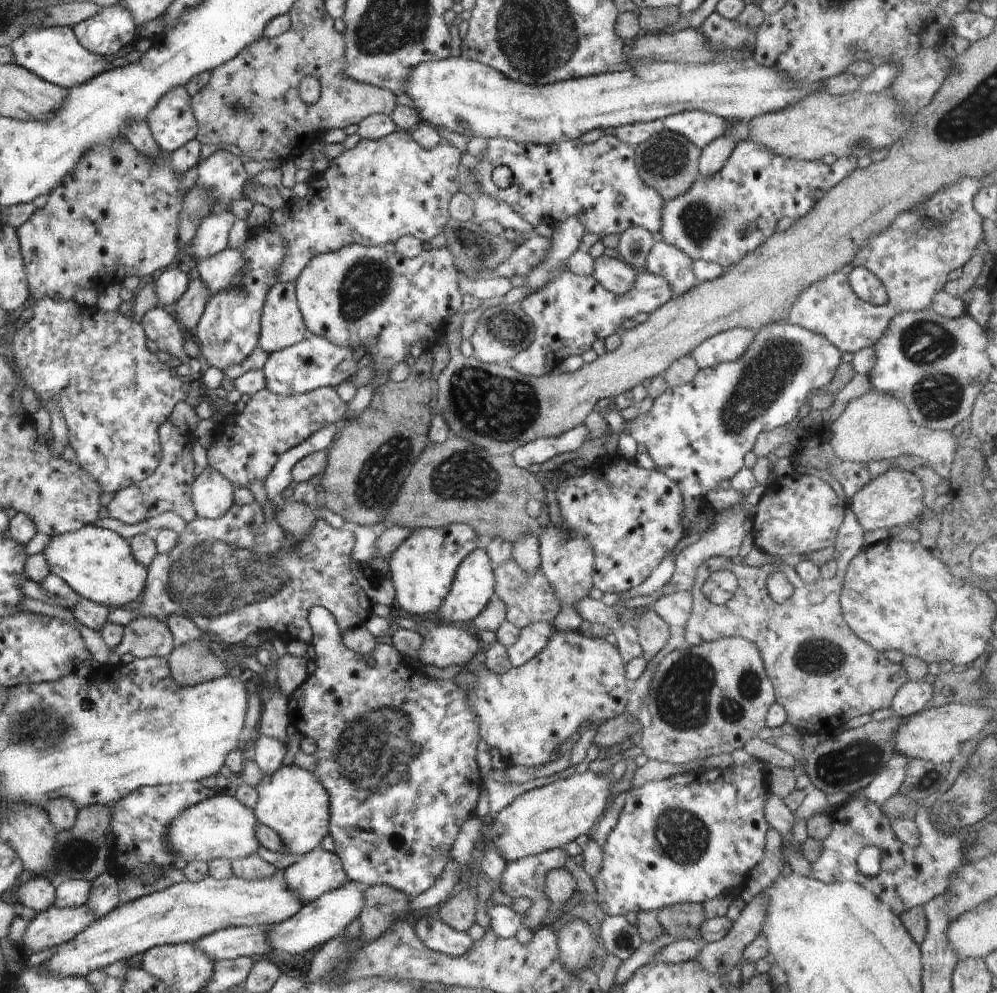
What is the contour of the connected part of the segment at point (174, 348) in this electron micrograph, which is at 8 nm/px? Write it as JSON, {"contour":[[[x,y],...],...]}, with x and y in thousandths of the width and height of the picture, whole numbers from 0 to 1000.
{"contour":[[[163,309],[150,311],[142,318],[141,327],[147,337],[158,349],[163,361],[175,360],[182,366],[189,367],[191,359],[185,352],[185,338],[175,318],[169,316]]]}

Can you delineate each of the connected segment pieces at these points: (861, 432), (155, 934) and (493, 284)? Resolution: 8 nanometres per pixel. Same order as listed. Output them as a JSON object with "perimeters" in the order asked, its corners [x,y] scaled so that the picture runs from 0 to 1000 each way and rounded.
{"perimeters":[[[[877,391],[849,408],[849,413],[832,426],[832,437],[832,449],[837,457],[847,465],[881,465],[916,457],[932,465],[939,477],[949,484],[953,483],[954,467],[961,449],[960,434],[942,434],[919,429],[913,421],[911,409],[907,409],[893,397],[879,395]]],[[[279,875],[277,880],[263,886],[245,886],[241,883],[228,885],[216,885],[207,883],[199,888],[179,888],[165,896],[144,901],[133,907],[114,914],[110,920],[97,925],[78,943],[68,948],[66,952],[60,952],[57,958],[41,972],[52,983],[86,983],[89,979],[106,976],[112,970],[120,970],[128,967],[136,961],[142,961],[155,953],[173,952],[175,950],[195,951],[201,945],[219,939],[227,934],[271,933],[286,927],[295,922],[303,911],[295,902],[295,898],[287,892],[287,886],[283,882],[284,876]]],[[[466,276],[460,280],[460,292],[463,297],[477,298],[483,304],[491,300],[508,297],[515,290],[512,281],[506,278],[490,278],[486,280],[470,281]]]]}

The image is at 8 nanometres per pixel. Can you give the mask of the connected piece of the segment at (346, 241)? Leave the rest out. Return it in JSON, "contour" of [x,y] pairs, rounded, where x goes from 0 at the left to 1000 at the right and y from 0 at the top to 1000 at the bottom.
{"contour":[[[397,131],[388,135],[387,137],[379,141],[367,141],[361,140],[360,144],[355,147],[353,150],[346,150],[341,157],[331,161],[327,173],[323,175],[317,175],[314,173],[312,178],[309,180],[309,194],[307,197],[303,198],[297,206],[290,206],[292,209],[291,222],[283,228],[275,226],[275,223],[271,223],[268,226],[272,230],[275,236],[279,236],[281,240],[285,240],[287,244],[287,254],[285,254],[285,262],[283,262],[283,268],[281,272],[277,274],[277,282],[279,284],[294,284],[299,280],[299,277],[305,269],[312,263],[312,260],[315,260],[317,257],[325,256],[329,254],[335,254],[345,250],[345,248],[351,248],[353,246],[361,246],[361,248],[379,248],[385,249],[389,244],[397,244],[399,241],[403,240],[405,237],[411,237],[415,240],[419,240],[423,245],[425,243],[431,243],[437,236],[444,234],[447,225],[452,221],[450,216],[450,203],[455,195],[459,194],[461,189],[458,183],[459,181],[459,168],[461,167],[461,159],[463,153],[465,152],[462,144],[466,142],[465,137],[458,138],[457,142],[450,142],[449,139],[441,140],[439,147],[433,149],[433,151],[425,151],[425,148],[422,148],[416,140],[413,138],[412,132],[403,132]]]}

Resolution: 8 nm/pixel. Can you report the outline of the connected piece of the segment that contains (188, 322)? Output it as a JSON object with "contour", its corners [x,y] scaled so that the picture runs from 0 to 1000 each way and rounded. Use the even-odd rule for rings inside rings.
{"contour":[[[194,277],[187,294],[176,306],[175,318],[185,331],[195,333],[211,299],[209,288],[198,277]]]}

